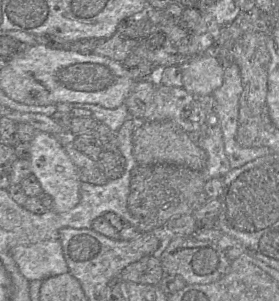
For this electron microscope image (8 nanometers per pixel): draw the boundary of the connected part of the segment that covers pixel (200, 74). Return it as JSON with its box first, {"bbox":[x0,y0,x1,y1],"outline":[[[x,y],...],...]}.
{"bbox":[182,52,223,95],"outline":[[[213,52],[192,57],[182,65],[183,88],[197,95],[211,95],[223,83],[223,65]]]}

